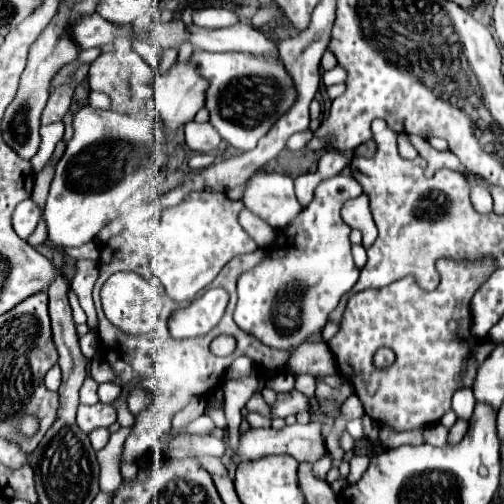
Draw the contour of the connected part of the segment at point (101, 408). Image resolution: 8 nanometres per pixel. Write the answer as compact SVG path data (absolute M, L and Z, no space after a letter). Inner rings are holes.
M97 403L97 405L79 405L77 409L77 425L81 431L89 433L97 427L109 427L117 421L117 413L111 405Z

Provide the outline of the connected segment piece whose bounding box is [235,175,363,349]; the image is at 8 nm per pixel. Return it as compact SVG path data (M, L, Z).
M337 175L321 183L313 203L277 233L271 247L263 247L263 261L239 275L235 323L245 333L253 333L271 349L293 349L311 335L323 333L331 311L359 279L351 255L351 227L341 219L339 211L345 199L361 193L361 185L351 175Z

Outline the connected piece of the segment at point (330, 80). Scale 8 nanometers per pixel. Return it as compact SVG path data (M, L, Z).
M339 65L331 71L325 71L323 73L323 83L325 83L325 87L331 87L335 83L345 83L345 71L341 71Z

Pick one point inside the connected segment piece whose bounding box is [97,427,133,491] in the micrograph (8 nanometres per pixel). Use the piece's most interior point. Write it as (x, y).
(108, 458)

